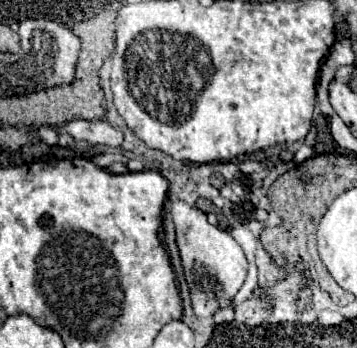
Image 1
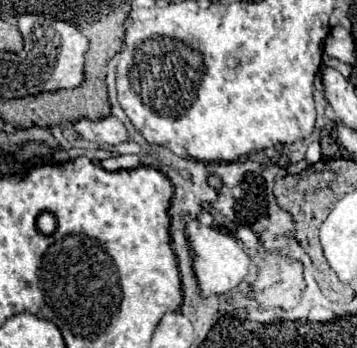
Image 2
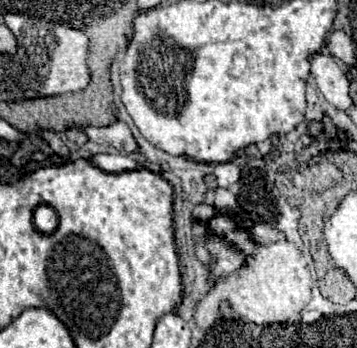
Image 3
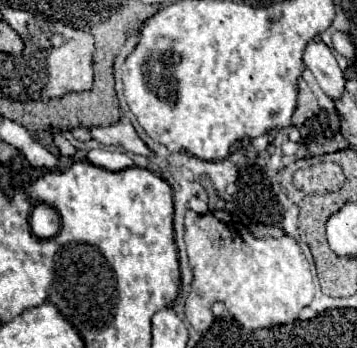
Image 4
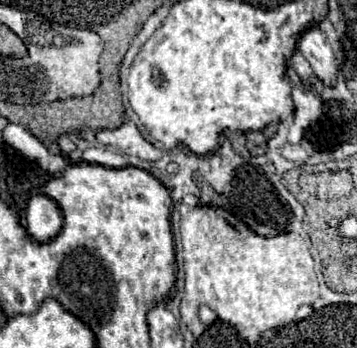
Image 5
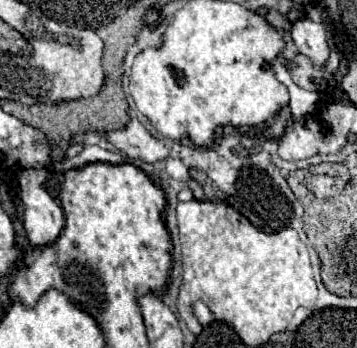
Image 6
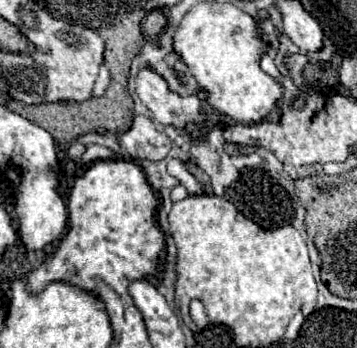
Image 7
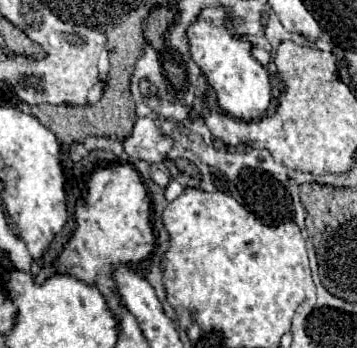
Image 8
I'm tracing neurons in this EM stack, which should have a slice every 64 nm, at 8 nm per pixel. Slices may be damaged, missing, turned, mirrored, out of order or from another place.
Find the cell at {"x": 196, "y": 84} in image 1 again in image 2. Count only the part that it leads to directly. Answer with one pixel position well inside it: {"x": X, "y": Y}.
{"x": 206, "y": 84}

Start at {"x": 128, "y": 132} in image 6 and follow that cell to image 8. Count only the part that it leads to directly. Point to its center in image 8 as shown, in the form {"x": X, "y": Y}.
{"x": 147, "y": 144}

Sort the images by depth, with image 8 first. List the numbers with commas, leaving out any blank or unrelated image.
8, 7, 6, 5, 4, 3, 2, 1

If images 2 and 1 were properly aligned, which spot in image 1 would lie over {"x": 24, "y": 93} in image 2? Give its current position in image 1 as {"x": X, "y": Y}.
{"x": 22, "y": 93}

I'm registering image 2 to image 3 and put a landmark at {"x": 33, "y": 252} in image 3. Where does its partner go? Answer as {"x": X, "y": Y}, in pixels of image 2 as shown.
{"x": 31, "y": 256}

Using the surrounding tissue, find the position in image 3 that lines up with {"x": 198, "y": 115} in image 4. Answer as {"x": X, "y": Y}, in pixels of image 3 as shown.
{"x": 198, "y": 118}

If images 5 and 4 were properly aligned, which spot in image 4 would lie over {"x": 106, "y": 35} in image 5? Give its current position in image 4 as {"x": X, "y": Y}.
{"x": 102, "y": 35}

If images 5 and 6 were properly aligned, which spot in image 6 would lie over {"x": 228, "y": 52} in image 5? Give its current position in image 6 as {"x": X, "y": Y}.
{"x": 229, "y": 54}

